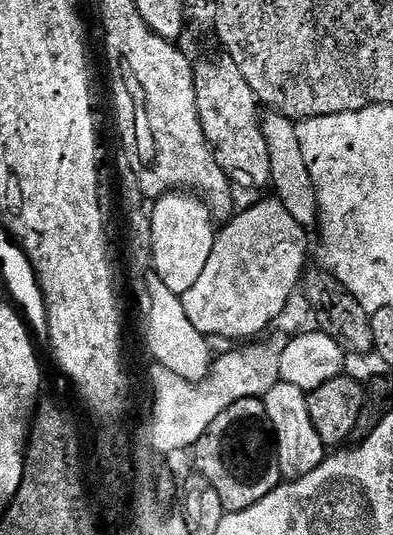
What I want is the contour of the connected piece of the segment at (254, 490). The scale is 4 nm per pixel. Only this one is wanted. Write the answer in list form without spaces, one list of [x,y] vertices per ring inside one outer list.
[[[261,398],[240,400],[235,406],[227,406],[192,447],[191,455],[197,459],[196,471],[211,482],[226,513],[255,506],[255,502],[267,498],[283,480],[265,401]]]

